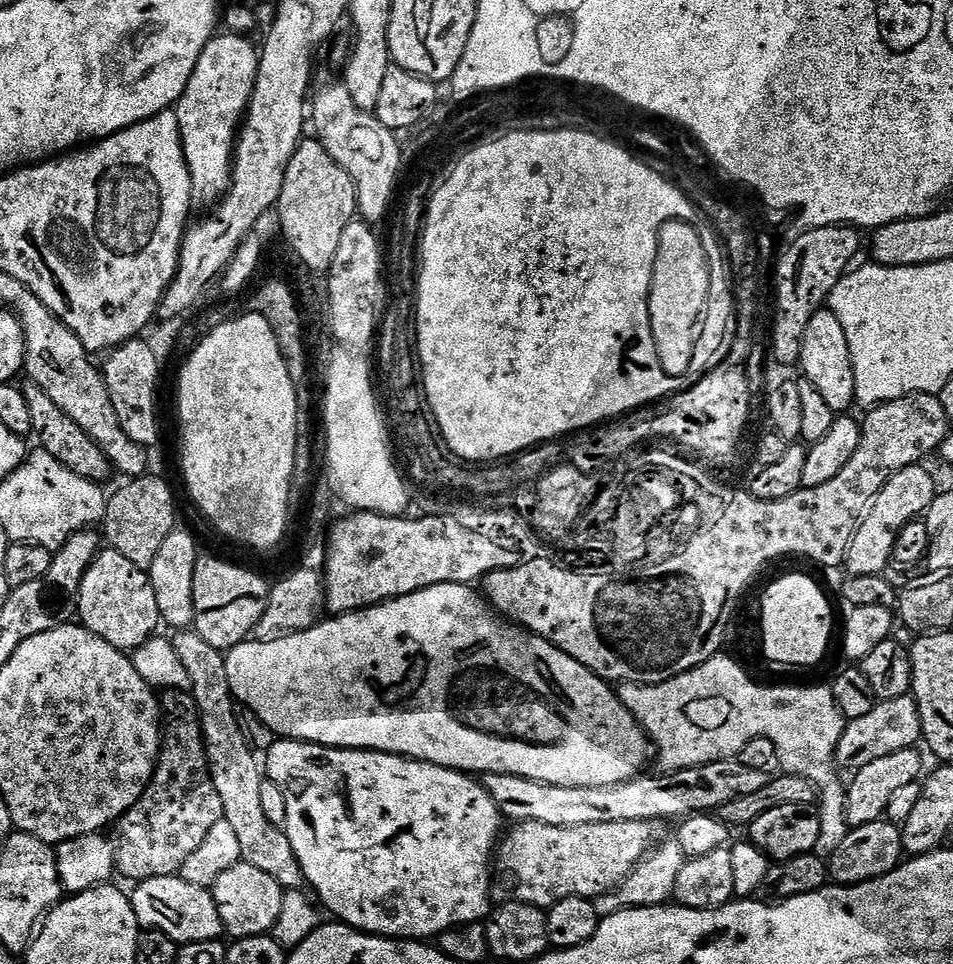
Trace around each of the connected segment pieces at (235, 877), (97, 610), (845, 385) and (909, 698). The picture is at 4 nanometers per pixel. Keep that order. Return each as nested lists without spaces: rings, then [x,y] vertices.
[[[241,862],[230,866],[230,870],[223,872],[218,878],[218,882],[212,884],[210,891],[218,906],[218,914],[224,923],[225,933],[229,937],[241,940],[247,936],[262,936],[271,933],[272,927],[278,922],[278,913],[282,910],[282,898],[286,890],[278,882],[274,882],[274,878],[270,878],[270,874]]]
[[[101,550],[82,578],[78,620],[98,638],[110,642],[110,646],[129,654],[135,652],[157,635],[156,627],[162,624],[149,573],[134,566],[130,558],[122,558],[122,554]]]
[[[819,310],[806,326],[805,336],[801,340],[801,356],[798,363],[803,379],[809,380],[822,396],[826,406],[837,414],[849,411],[848,407],[856,404],[856,383],[854,382],[854,366],[850,358],[850,348],[846,342],[842,324],[830,310]]]
[[[909,694],[893,700],[877,702],[874,710],[857,720],[845,723],[844,733],[836,747],[836,762],[841,769],[855,770],[870,766],[877,758],[886,758],[886,754],[898,754],[898,750],[916,748],[921,743],[920,715],[916,709],[916,697]]]

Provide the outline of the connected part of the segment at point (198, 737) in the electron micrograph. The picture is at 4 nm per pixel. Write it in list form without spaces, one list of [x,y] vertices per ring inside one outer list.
[[[188,694],[177,696],[180,697],[173,702],[172,709],[166,712],[160,757],[156,760],[152,781],[142,798],[138,798],[132,809],[120,817],[120,833],[114,836],[116,872],[131,882],[177,875],[186,858],[202,846],[210,829],[224,819],[222,798],[208,770],[208,755],[204,749],[196,701]]]

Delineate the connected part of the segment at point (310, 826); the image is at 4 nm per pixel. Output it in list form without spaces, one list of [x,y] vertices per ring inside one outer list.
[[[287,738],[277,739],[277,744],[272,744],[268,748],[268,761],[263,761],[262,768],[266,773],[267,779],[273,780],[278,786],[278,790],[282,790],[282,798],[286,798],[286,822],[283,824],[283,830],[290,838],[290,846],[292,853],[296,859],[296,865],[300,867],[300,873],[304,875],[304,883],[314,893],[315,899],[322,905],[323,911],[328,912],[329,917],[335,918],[339,923],[348,924],[357,932],[367,932],[374,936],[387,936],[395,938],[401,942],[424,942],[432,936],[439,937],[441,932],[445,932],[448,928],[454,928],[458,924],[475,924],[483,921],[490,911],[490,897],[492,895],[492,876],[490,875],[490,865],[494,860],[494,853],[498,847],[498,841],[502,836],[502,817],[500,807],[494,802],[494,798],[488,793],[487,787],[483,783],[480,784],[479,779],[473,778],[469,773],[459,772],[453,768],[443,768],[437,764],[431,764],[425,760],[412,760],[408,756],[395,756],[389,752],[374,752],[371,750],[357,750],[355,748],[326,748],[322,744],[310,744],[307,740],[289,740]]]

